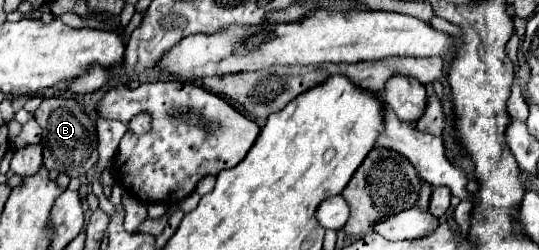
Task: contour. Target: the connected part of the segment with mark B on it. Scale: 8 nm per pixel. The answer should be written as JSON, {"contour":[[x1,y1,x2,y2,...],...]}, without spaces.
{"contour":[[47,98,37,108,33,118,43,130,41,146,43,166,47,170,57,170,59,174,67,174,69,178,79,178,97,164,97,130,75,98]]}

